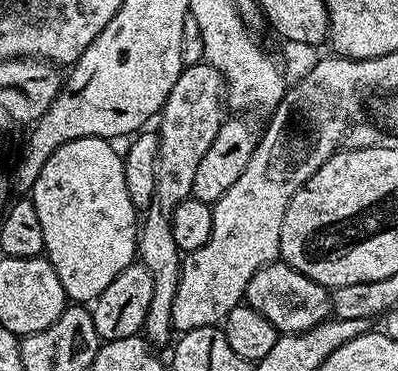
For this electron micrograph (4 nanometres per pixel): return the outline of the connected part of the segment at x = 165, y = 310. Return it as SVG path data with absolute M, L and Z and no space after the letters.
M207 63L185 67L178 75L178 83L170 87L170 95L158 114L160 146L156 160L154 195L150 207L143 210L142 220L138 225L138 261L146 267L146 271L150 271L152 280L152 298L142 333L156 347L161 347L168 340L171 342L174 337L172 308L174 295L178 291L182 250L178 243L174 243L172 211L178 207L178 203L192 196L194 171L198 171L202 155L210 151L210 143L214 143L225 120L226 90L220 70Z

